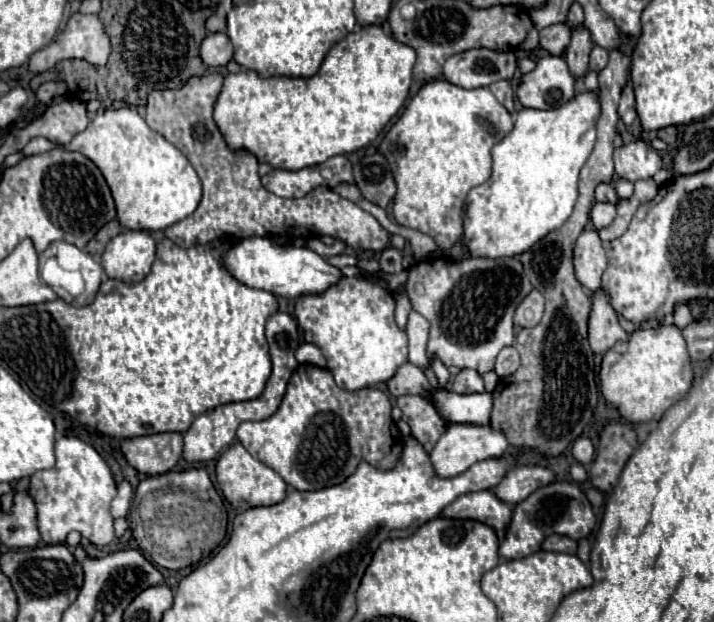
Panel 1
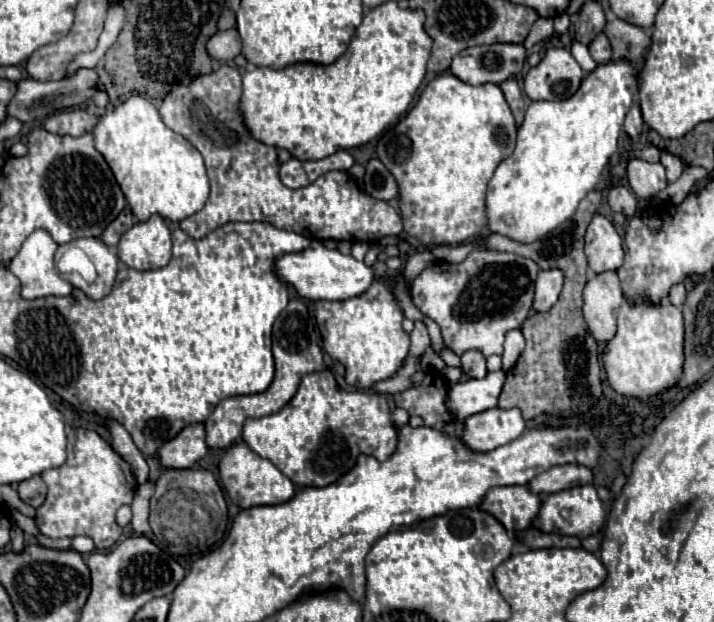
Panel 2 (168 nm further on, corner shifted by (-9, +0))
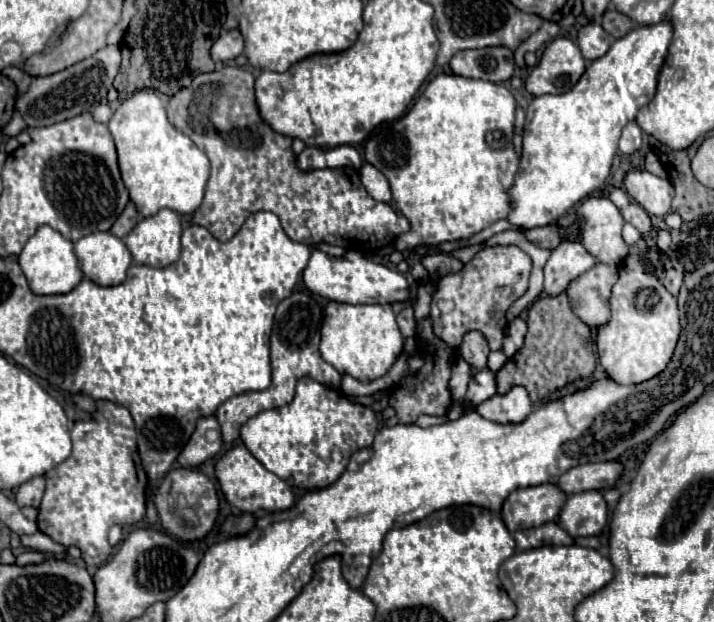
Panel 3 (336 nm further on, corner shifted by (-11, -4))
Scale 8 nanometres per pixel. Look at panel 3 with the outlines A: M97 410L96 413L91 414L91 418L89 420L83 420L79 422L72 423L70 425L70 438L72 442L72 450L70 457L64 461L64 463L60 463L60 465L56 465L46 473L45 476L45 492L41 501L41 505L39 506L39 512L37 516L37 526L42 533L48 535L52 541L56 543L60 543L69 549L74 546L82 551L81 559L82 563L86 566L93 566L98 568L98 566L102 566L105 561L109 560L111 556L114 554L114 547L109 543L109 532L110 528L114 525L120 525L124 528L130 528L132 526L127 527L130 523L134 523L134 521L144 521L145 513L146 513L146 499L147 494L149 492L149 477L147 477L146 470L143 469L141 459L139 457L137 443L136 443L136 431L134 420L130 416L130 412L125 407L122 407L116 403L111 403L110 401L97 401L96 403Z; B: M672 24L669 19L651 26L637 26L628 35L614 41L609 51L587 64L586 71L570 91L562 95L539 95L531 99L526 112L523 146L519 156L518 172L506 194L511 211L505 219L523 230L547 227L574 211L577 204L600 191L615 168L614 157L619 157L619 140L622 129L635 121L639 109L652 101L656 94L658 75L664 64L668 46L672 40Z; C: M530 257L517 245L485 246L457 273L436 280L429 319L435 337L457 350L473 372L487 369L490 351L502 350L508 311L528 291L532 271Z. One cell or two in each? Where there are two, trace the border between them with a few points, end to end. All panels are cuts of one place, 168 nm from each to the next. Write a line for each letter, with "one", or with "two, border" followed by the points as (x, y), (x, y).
A: one
B: one
C: two, border (455, 348), (470, 330), (475, 329), (485, 338), (490, 350)

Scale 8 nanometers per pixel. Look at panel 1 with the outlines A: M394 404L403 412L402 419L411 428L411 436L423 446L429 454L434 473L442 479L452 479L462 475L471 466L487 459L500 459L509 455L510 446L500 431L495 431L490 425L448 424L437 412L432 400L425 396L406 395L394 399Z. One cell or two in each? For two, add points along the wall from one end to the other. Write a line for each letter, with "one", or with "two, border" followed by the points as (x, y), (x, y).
A: two, border (448, 424), (430, 450), (430, 454)

